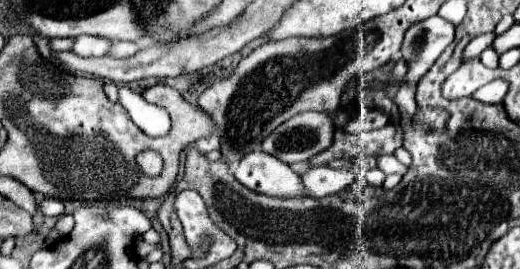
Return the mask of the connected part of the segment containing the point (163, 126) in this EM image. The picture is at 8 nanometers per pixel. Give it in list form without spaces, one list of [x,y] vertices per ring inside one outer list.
[[[129,87],[119,89],[119,103],[129,111],[133,123],[149,137],[161,137],[169,131],[171,121],[163,107],[147,103],[139,93]]]

